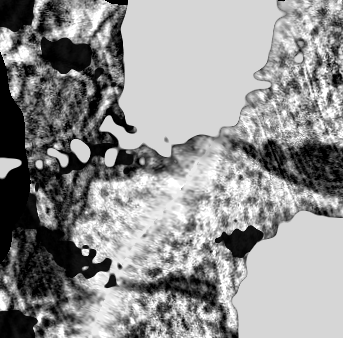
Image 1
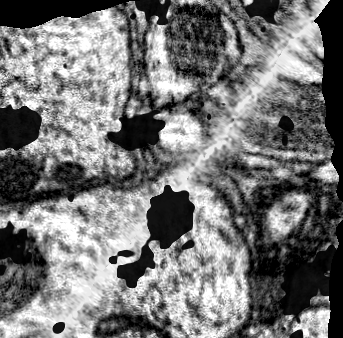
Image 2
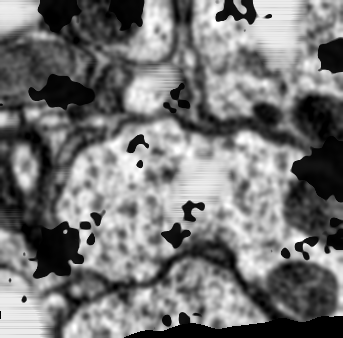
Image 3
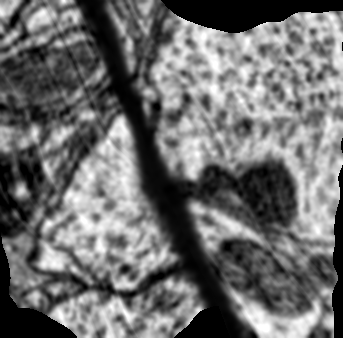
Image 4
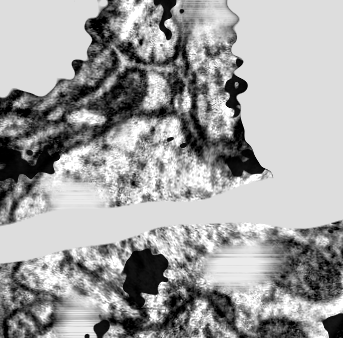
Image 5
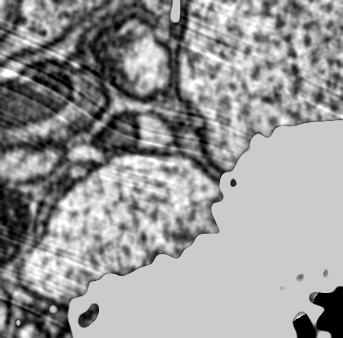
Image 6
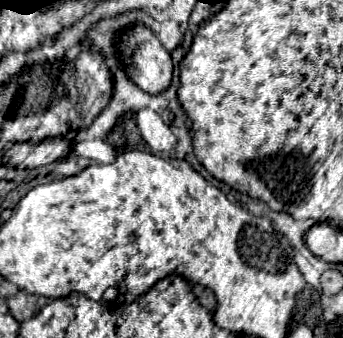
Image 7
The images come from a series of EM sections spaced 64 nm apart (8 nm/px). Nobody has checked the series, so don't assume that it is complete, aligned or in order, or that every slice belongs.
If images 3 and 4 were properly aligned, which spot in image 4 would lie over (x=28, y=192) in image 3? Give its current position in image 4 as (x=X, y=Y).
(x=20, y=212)

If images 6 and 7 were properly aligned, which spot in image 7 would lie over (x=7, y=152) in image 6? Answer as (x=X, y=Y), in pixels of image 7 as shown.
(x=3, y=148)

